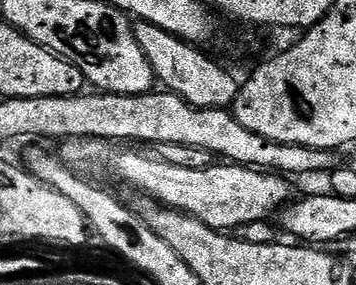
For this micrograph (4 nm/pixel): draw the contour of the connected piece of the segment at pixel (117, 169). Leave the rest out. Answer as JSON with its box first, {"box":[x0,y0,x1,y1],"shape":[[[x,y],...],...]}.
{"box":[61,140,292,232],"shape":[[[71,140],[61,153],[62,161],[68,164],[75,162],[100,162],[107,166],[107,170],[115,178],[120,178],[127,186],[139,190],[140,195],[153,198],[160,206],[167,206],[171,210],[179,210],[183,214],[201,220],[209,228],[220,232],[235,232],[240,226],[253,224],[270,219],[270,214],[278,215],[283,207],[292,201],[291,186],[286,177],[274,172],[264,172],[245,166],[234,164],[213,164],[209,168],[177,168],[177,164],[165,164],[159,158],[152,158],[150,153],[138,154],[138,149],[123,148],[127,150],[110,150],[108,143],[103,140]]]}

